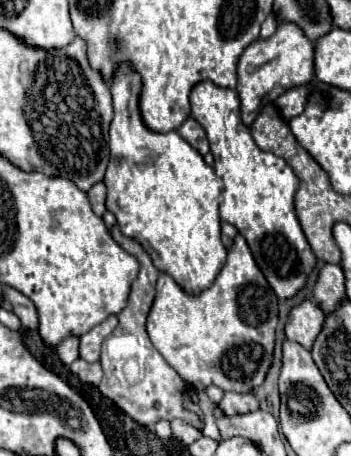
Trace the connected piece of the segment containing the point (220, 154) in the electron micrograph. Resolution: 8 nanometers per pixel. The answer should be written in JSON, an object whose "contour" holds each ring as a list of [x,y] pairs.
{"contour":[[[200,81],[190,91],[190,105],[190,115],[208,135],[214,171],[224,181],[220,203],[222,221],[232,223],[246,237],[248,247],[274,293],[280,299],[294,297],[304,287],[306,277],[316,263],[294,213],[298,177],[284,159],[256,147],[250,129],[240,119],[240,99],[234,89],[222,89],[212,81]]]}

